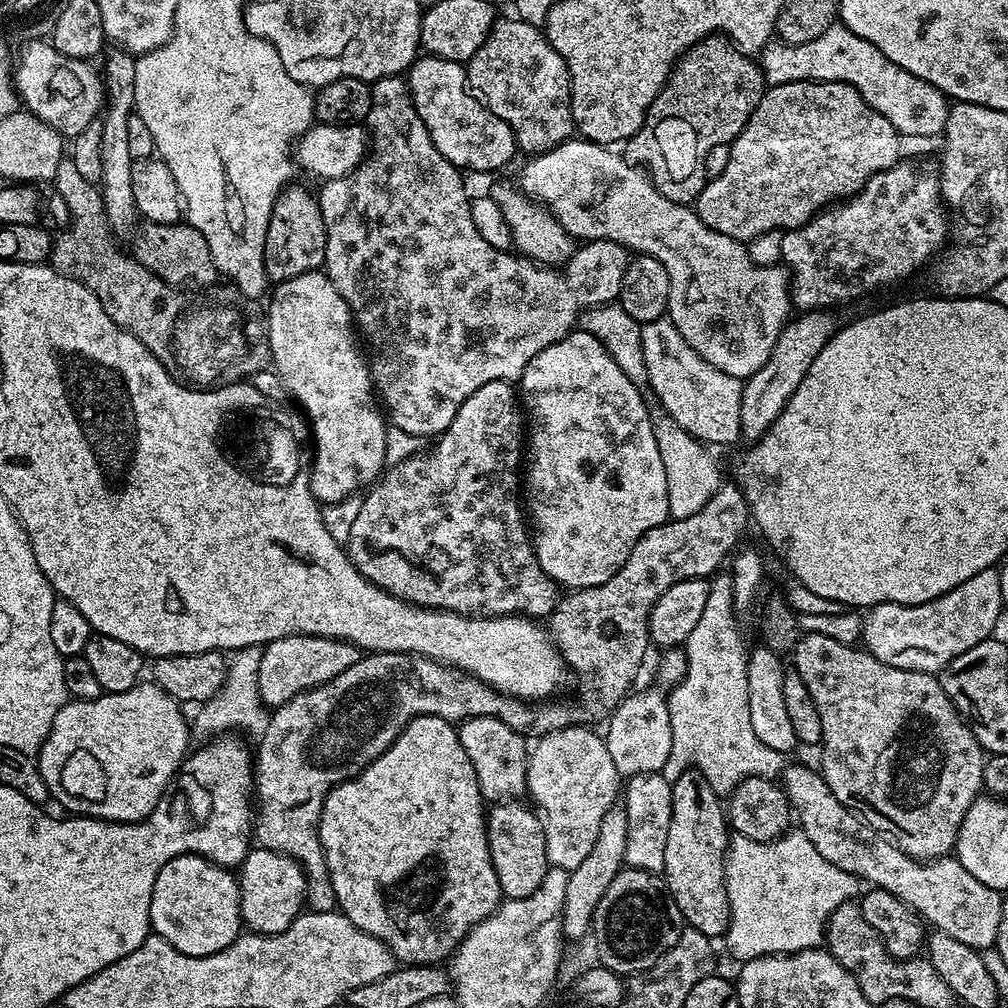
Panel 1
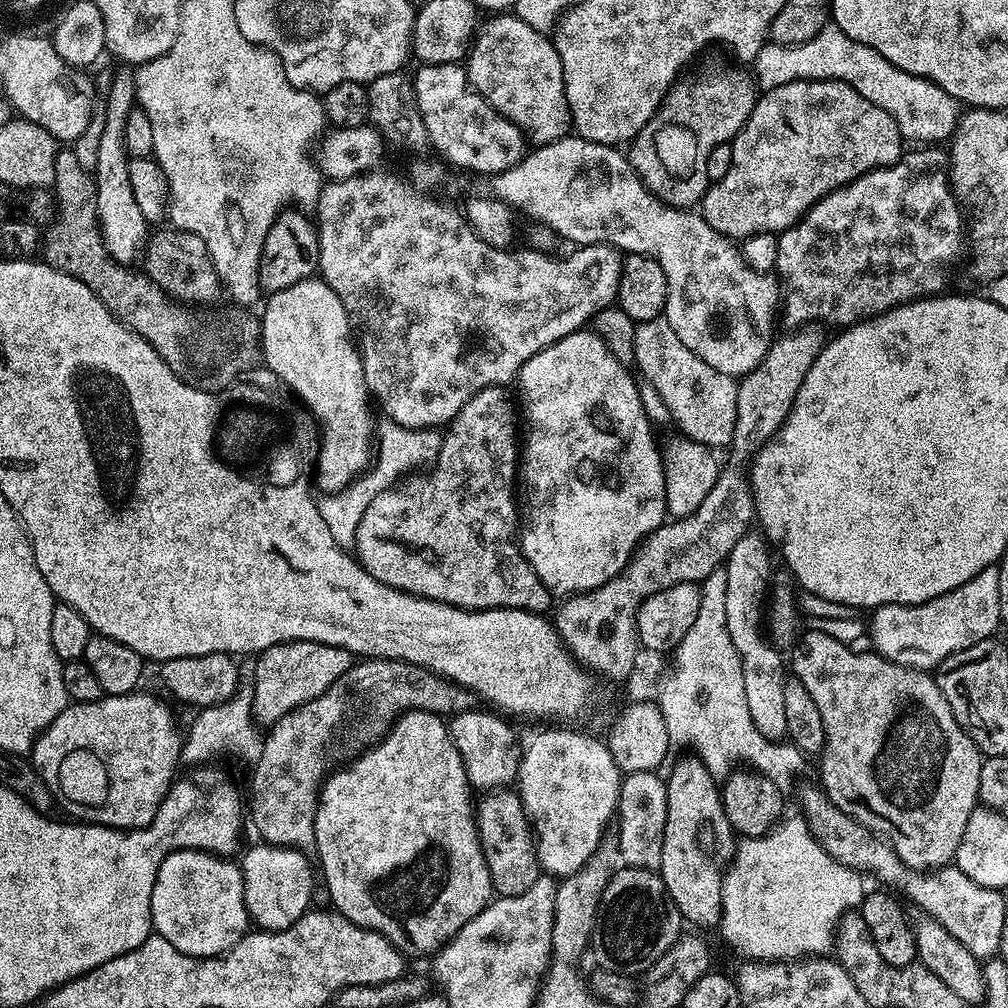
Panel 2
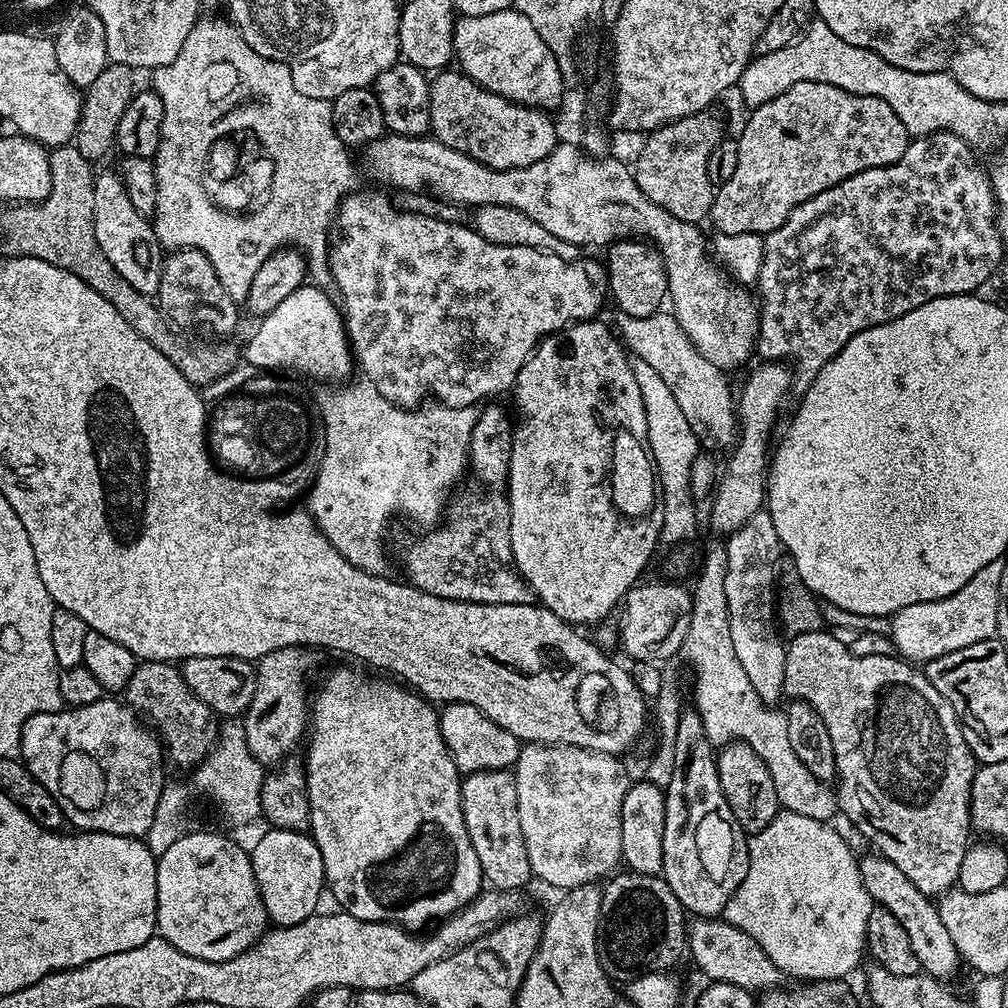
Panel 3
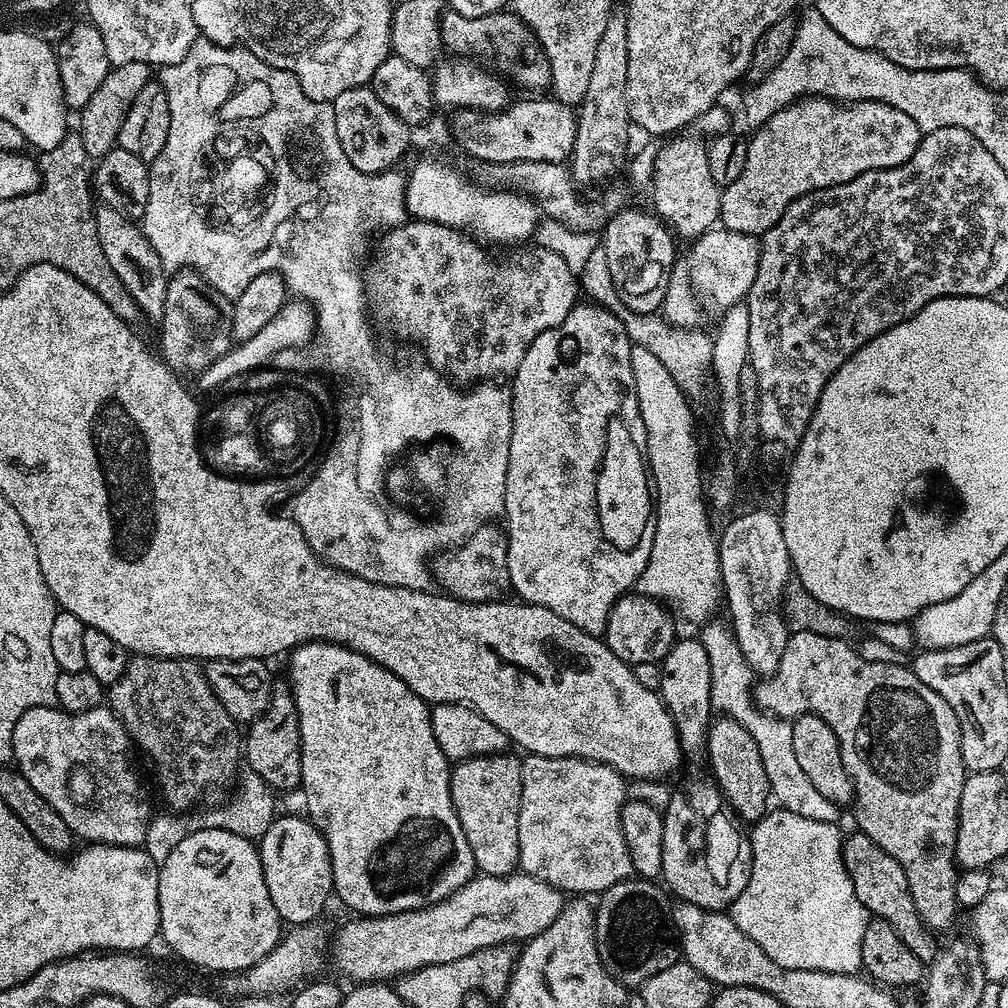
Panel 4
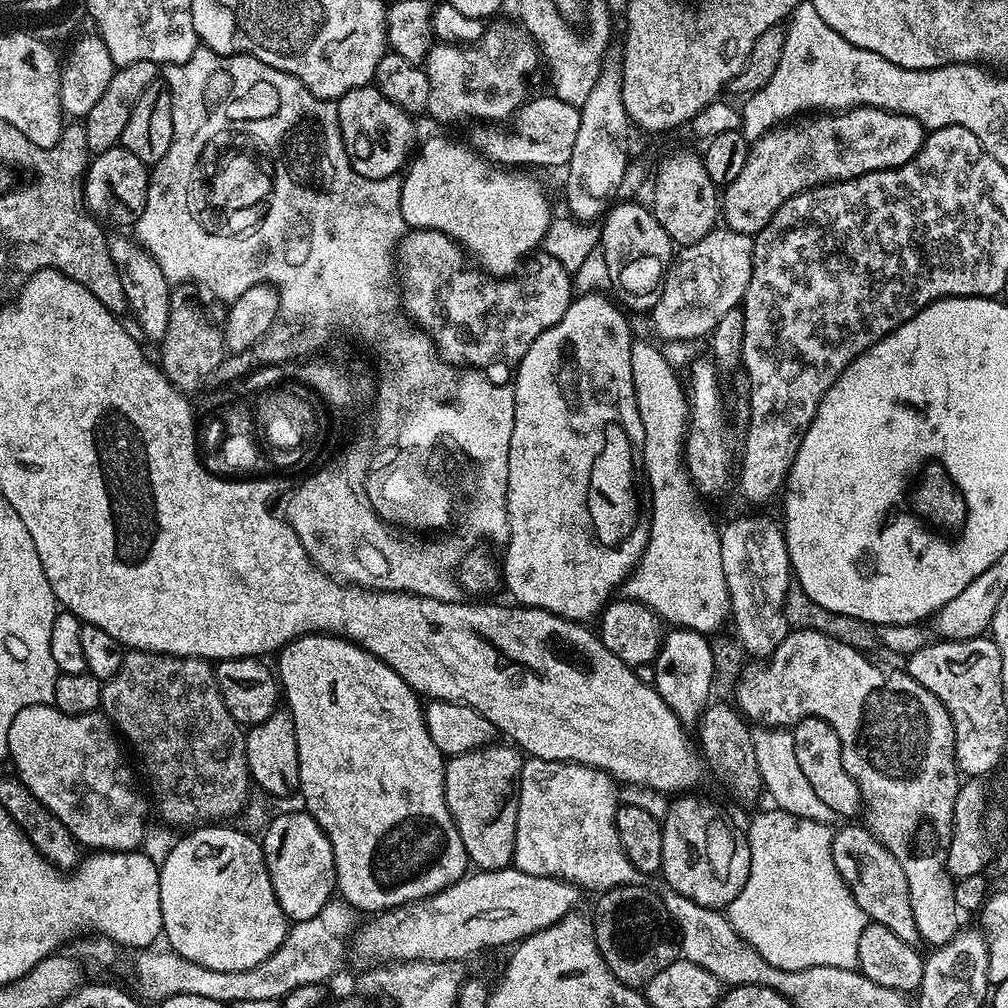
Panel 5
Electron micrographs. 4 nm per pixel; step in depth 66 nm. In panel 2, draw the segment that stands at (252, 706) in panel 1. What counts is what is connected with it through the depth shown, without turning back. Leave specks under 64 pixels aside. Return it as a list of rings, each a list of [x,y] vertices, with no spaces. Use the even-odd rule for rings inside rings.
[[[242,696],[215,704],[214,707],[201,709],[190,730],[181,743],[180,761],[183,765],[202,764],[216,756],[232,756],[254,766],[261,757],[263,737],[259,735],[256,723],[252,718],[252,706],[249,699]]]

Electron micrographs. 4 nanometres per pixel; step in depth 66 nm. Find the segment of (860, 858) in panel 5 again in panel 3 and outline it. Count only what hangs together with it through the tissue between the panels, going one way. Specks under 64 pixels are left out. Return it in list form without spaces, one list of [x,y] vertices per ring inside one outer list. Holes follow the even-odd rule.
[[[879,854],[872,855],[860,860],[860,873],[866,890],[879,907],[890,910],[890,914],[902,922],[902,930],[906,930],[906,938],[910,938],[910,947],[921,969],[936,980],[948,982],[962,968],[962,957],[954,946],[954,938],[950,938],[946,926],[942,926],[939,907],[924,896],[922,890],[918,890],[918,886],[914,886],[914,882],[910,882],[910,878],[906,878],[898,866],[894,866],[894,862]]]

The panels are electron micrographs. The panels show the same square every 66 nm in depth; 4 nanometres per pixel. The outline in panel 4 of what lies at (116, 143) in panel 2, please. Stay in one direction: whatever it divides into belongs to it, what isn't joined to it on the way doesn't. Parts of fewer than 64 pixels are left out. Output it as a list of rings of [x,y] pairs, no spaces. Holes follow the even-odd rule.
[[[99,205],[95,209],[95,228],[98,230],[102,250],[105,251],[111,269],[121,279],[122,288],[129,291],[130,296],[138,303],[141,313],[147,319],[149,317],[156,320],[155,322],[161,321],[164,317],[166,290],[170,279],[167,269],[150,246],[141,227],[137,223],[132,224],[134,222],[122,210],[121,212],[112,206]]]

